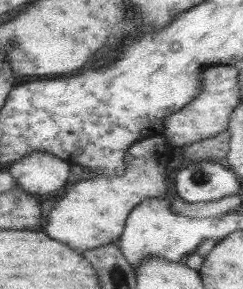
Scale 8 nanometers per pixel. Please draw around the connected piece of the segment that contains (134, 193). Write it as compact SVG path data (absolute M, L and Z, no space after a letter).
M161 134L131 144L129 152L123 157L124 171L119 176L95 174L89 179L81 179L74 170L73 178L63 192L57 194L57 201L49 211L47 225L43 228L45 234L79 253L116 243L128 212L134 206L147 198L165 196L167 172L164 166L169 161L165 160L165 156L169 156L169 147Z

